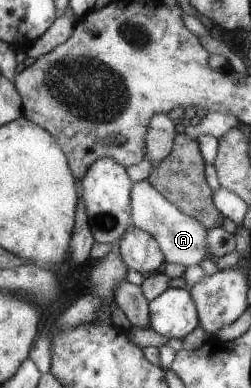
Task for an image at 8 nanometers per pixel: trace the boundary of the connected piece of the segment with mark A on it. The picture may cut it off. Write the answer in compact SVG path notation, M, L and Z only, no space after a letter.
M148 179L134 182L130 198L131 221L136 228L150 234L158 243L165 262L181 264L187 268L198 264L204 258L211 258L205 241L207 229L197 219L190 218L189 215L179 211L173 203L170 203L148 182Z

